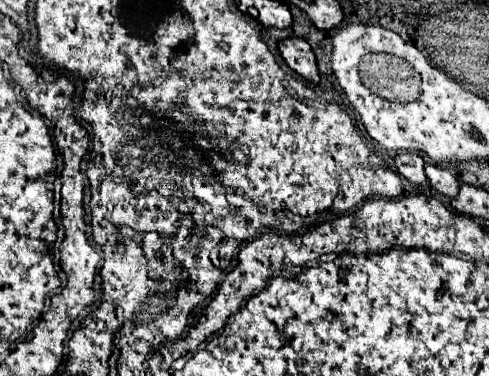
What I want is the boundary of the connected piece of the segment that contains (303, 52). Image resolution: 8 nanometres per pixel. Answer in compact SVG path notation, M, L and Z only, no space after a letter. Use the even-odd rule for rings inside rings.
M302 37L284 39L278 45L278 51L280 51L280 55L286 61L286 65L292 71L296 71L298 75L302 75L306 81L310 81L314 85L320 83L320 75L318 75L318 67L316 67L316 57L314 57L314 51L312 51L312 47L308 45L306 39L302 39Z

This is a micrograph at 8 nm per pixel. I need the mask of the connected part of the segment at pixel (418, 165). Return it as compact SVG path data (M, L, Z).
M402 153L396 157L396 167L398 167L398 173L406 177L410 183L416 183L416 185L428 183L428 177L424 173L424 159L420 155Z

